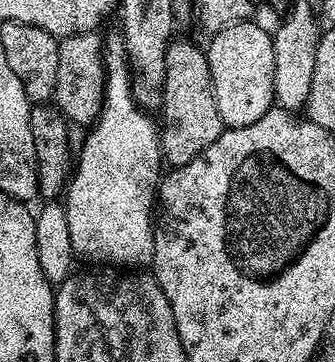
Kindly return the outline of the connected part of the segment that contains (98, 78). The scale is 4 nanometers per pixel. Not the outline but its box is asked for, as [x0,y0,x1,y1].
[52,31,105,126]

